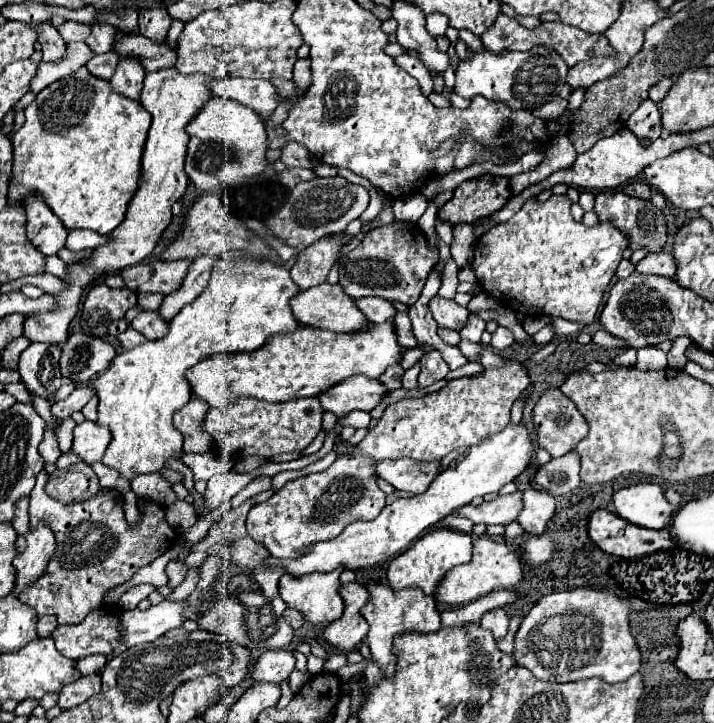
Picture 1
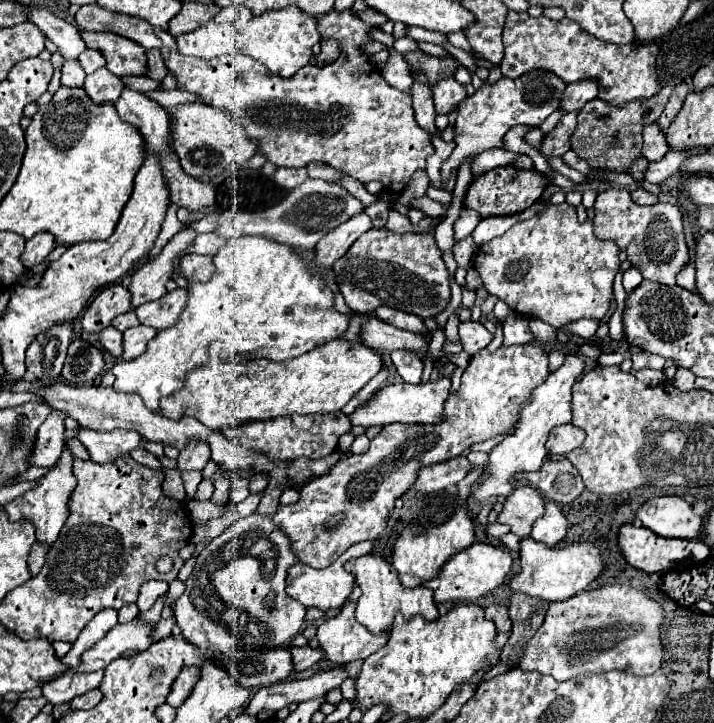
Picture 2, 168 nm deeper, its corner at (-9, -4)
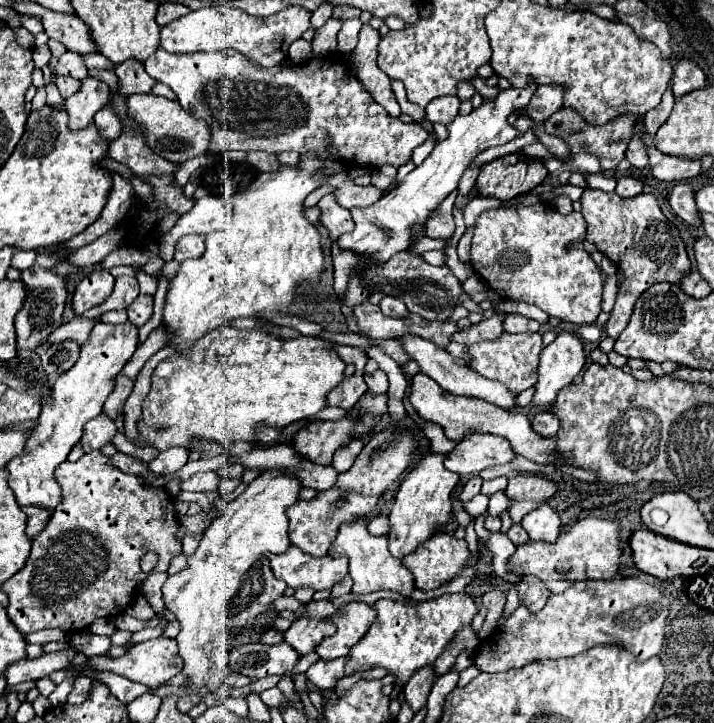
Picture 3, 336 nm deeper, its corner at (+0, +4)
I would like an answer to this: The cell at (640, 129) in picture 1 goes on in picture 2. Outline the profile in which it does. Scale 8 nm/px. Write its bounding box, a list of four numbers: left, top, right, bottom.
[642,124,670,162]

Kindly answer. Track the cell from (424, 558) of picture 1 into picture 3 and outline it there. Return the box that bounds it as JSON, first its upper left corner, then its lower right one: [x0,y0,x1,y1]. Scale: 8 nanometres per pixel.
[389,454,459,558]

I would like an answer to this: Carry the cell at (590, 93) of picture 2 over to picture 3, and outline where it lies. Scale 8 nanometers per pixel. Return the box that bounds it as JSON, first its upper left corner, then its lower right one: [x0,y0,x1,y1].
[525,84,567,122]

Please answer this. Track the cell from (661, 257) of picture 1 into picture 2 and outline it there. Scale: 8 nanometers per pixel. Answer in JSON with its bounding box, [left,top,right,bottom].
[678,270,696,292]

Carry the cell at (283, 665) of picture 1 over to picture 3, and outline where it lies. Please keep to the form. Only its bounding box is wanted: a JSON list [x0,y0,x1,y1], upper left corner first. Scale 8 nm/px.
[285,618,335,656]

